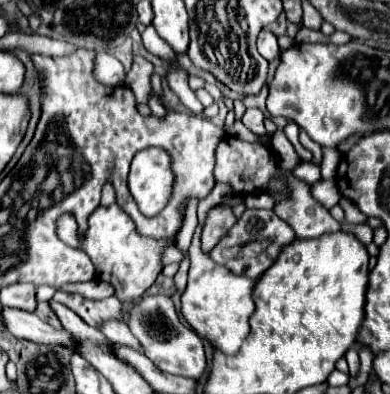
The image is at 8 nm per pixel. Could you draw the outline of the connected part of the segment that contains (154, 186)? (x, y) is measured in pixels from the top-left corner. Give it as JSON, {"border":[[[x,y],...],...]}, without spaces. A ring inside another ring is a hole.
{"border":[[[147,147],[135,155],[129,171],[129,189],[143,215],[153,217],[163,211],[167,199],[171,199],[171,183],[175,183],[175,175],[171,175],[171,155],[167,155],[167,151],[161,147]]]}

